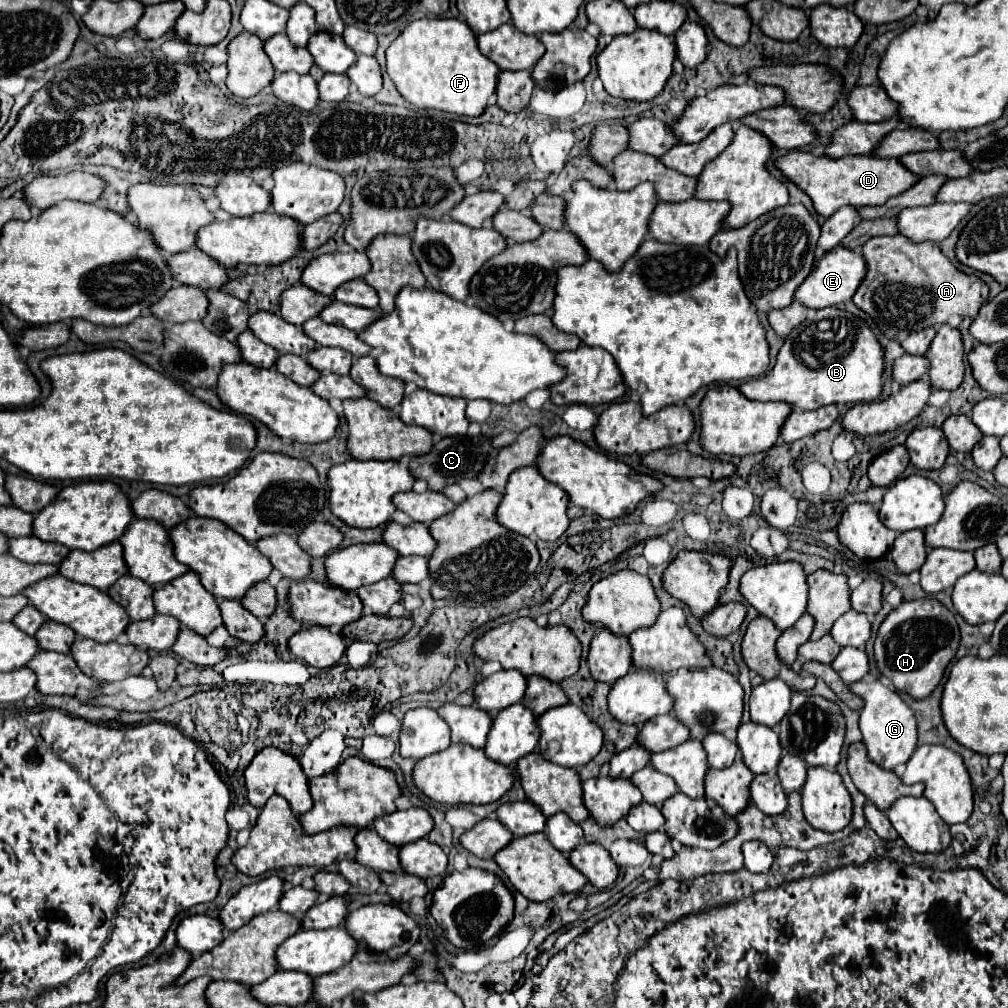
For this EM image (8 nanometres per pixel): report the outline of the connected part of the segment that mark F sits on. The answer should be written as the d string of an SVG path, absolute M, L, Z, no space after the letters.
M419 19L387 49L387 73L415 107L479 117L495 93L501 69L477 49L477 35L459 19Z

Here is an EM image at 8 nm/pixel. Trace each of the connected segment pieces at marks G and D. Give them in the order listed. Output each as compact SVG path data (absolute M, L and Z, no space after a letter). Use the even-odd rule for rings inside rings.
M857 681L851 685L851 691L863 697L865 701L865 707L861 709L861 717L859 717L859 727L869 757L885 769L895 769L897 765L907 763L917 747L917 721L911 707L901 699L901 695L895 689L883 685L881 681L873 681L873 683Z
M789 151L787 155L775 159L775 167L801 191L805 191L813 207L819 215L829 217L839 207L851 205L881 205L883 201L901 195L907 191L913 183L917 183L917 175L909 175L897 159L877 159L869 155L857 155L857 157L841 157L841 159L829 159L825 155L813 157L805 151Z

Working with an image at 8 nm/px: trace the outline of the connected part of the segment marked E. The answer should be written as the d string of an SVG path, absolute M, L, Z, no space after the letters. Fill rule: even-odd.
M835 247L817 261L809 277L797 287L795 299L809 309L823 309L831 305L847 303L851 301L853 291L857 291L857 283L861 283L861 275L865 275L865 261L861 259L861 255L845 247Z

